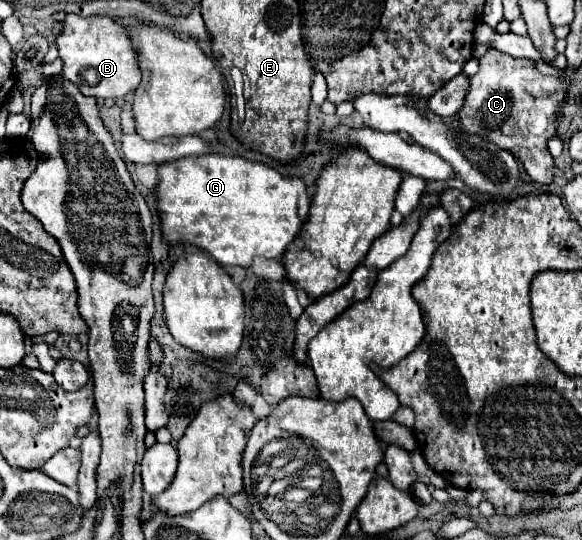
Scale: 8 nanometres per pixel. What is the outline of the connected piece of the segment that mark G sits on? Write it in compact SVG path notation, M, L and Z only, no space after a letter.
M205 155L183 157L159 165L161 181L157 185L159 213L163 235L169 243L189 243L207 251L223 267L239 265L251 267L255 257L281 261L287 247L299 237L311 207L311 195L301 177L283 177L279 171L265 163L249 161L237 155Z

